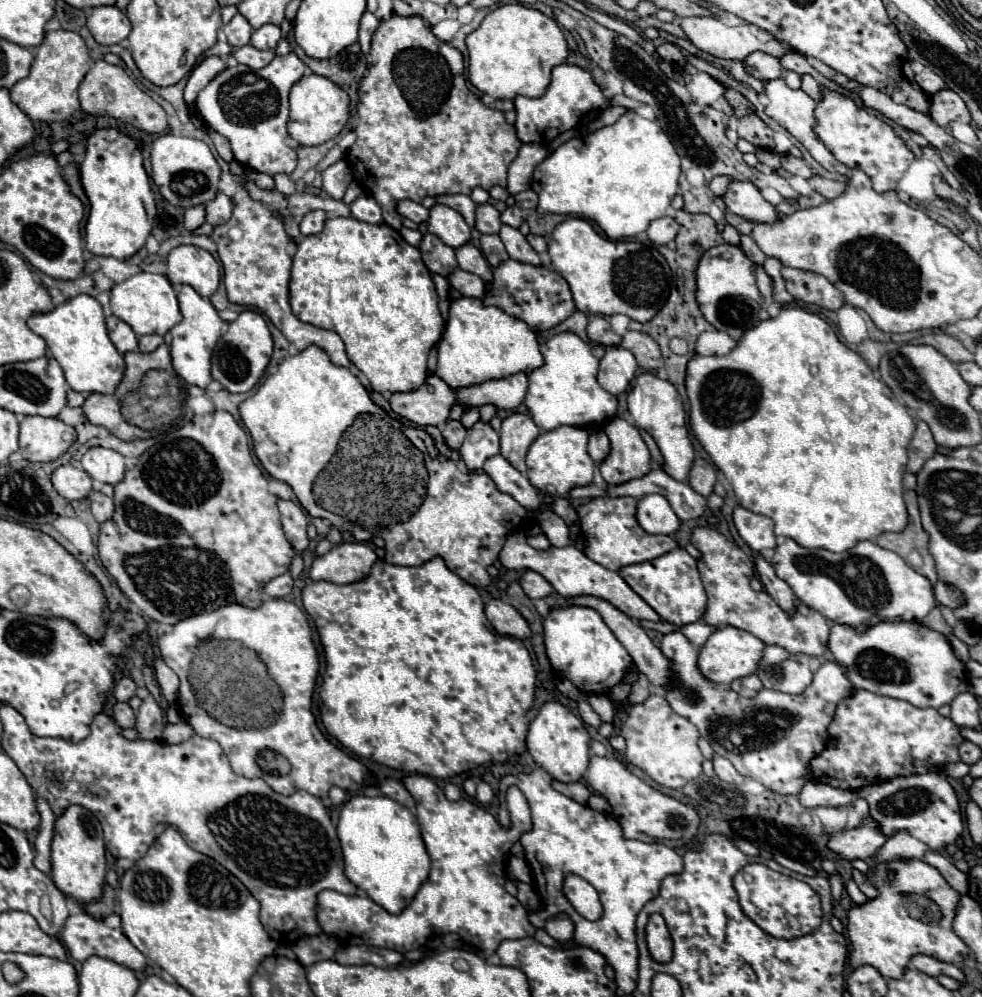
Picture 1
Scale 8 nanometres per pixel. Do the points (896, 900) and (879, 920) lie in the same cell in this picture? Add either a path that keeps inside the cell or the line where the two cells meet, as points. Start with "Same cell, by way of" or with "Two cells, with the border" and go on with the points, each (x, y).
Same cell, by way of (886, 910)

